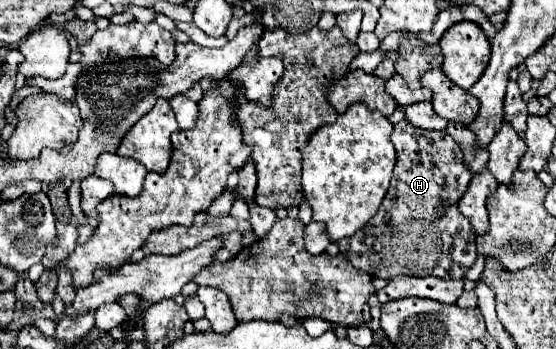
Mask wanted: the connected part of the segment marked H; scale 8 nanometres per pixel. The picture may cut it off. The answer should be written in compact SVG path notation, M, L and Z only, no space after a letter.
M401 120L393 126L391 142L397 150L397 164L391 178L391 188L383 198L379 212L367 222L363 230L353 234L351 238L343 238L339 250L349 258L349 262L377 278L393 278L393 276L437 276L445 280L459 280L471 268L477 258L475 250L475 234L471 222L461 216L457 210L459 198L465 194L473 172L463 160L461 148L453 142L453 138L445 132L437 130L421 130L407 120Z

